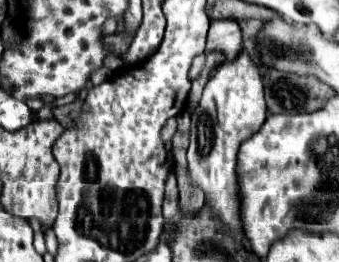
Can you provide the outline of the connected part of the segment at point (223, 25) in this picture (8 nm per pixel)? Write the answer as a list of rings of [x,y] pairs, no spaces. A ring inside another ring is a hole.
[[[212,21],[206,49],[222,49],[226,59],[234,59],[242,49],[242,29],[236,21]]]

